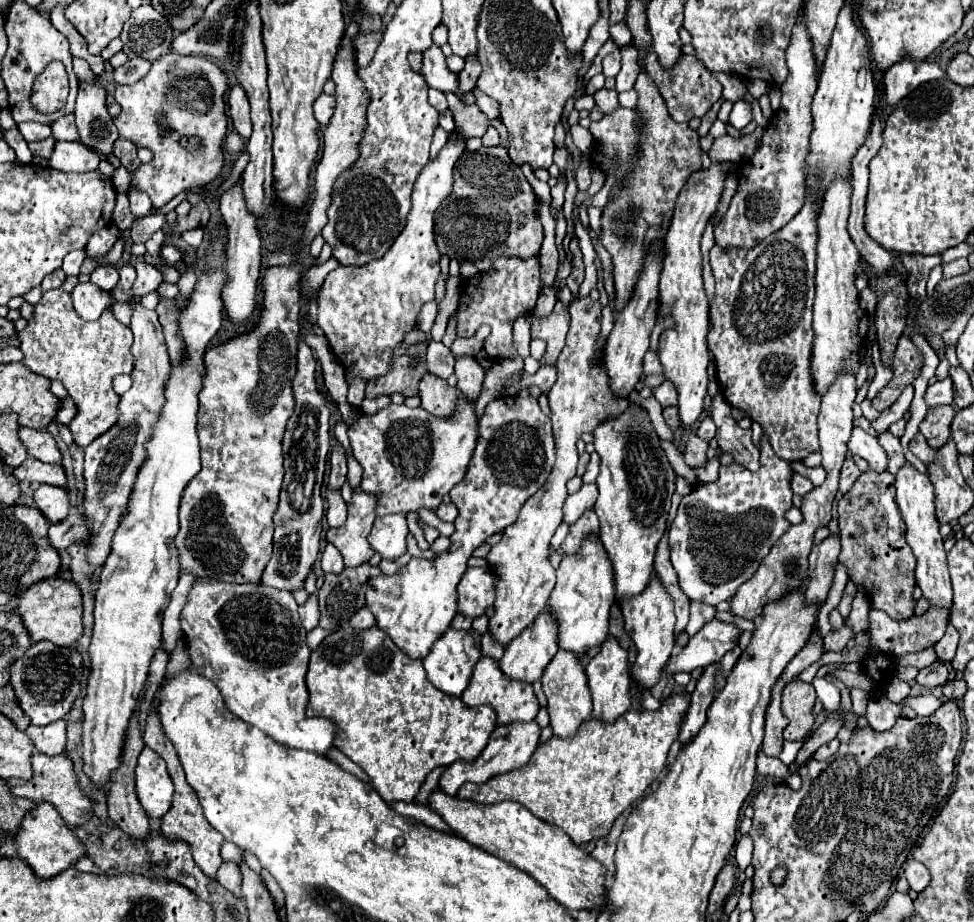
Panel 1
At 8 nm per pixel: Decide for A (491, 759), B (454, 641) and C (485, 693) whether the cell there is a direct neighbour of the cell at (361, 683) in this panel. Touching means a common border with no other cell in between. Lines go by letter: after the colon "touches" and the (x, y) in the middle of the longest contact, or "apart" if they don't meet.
A: touches (478, 754)
B: touches (433, 684)
C: touches (481, 706)

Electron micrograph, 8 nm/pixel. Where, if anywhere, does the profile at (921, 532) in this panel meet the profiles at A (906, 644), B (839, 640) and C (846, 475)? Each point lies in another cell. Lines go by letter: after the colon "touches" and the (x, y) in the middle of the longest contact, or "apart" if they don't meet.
A: touches (940, 610)
B: apart
C: apart

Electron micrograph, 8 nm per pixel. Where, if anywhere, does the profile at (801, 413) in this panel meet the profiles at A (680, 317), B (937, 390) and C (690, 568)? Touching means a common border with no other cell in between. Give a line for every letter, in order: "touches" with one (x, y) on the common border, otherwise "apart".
A: touches (708, 328)
B: apart
C: touches (775, 452)

